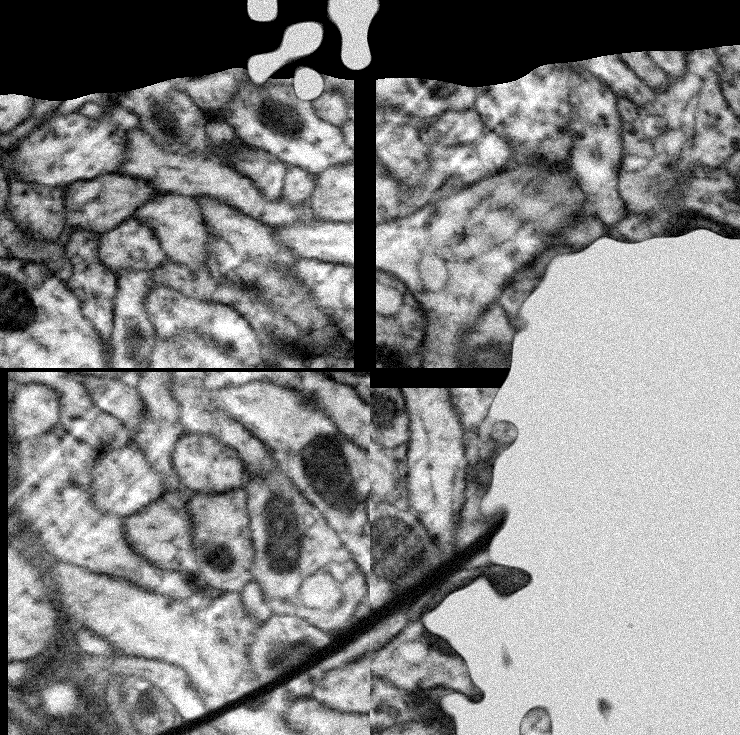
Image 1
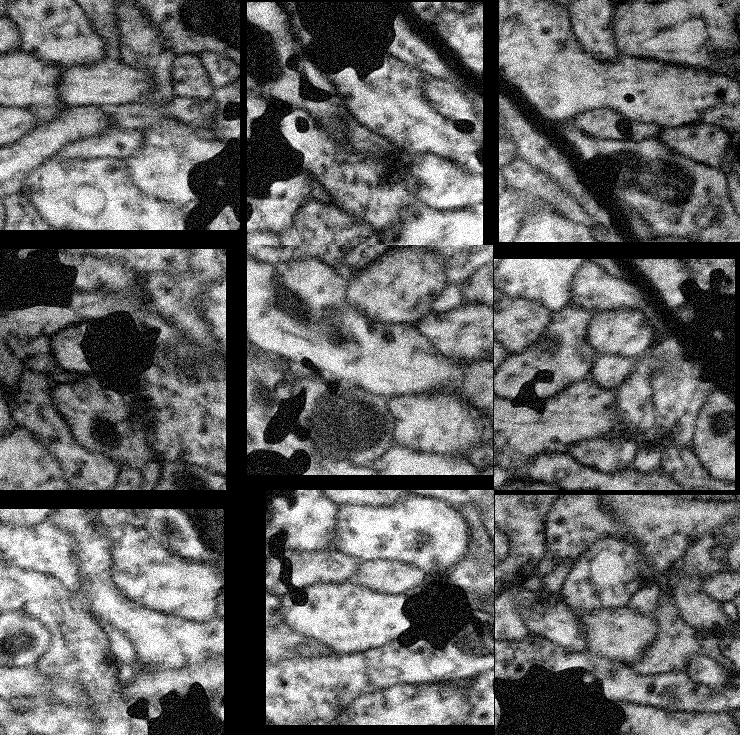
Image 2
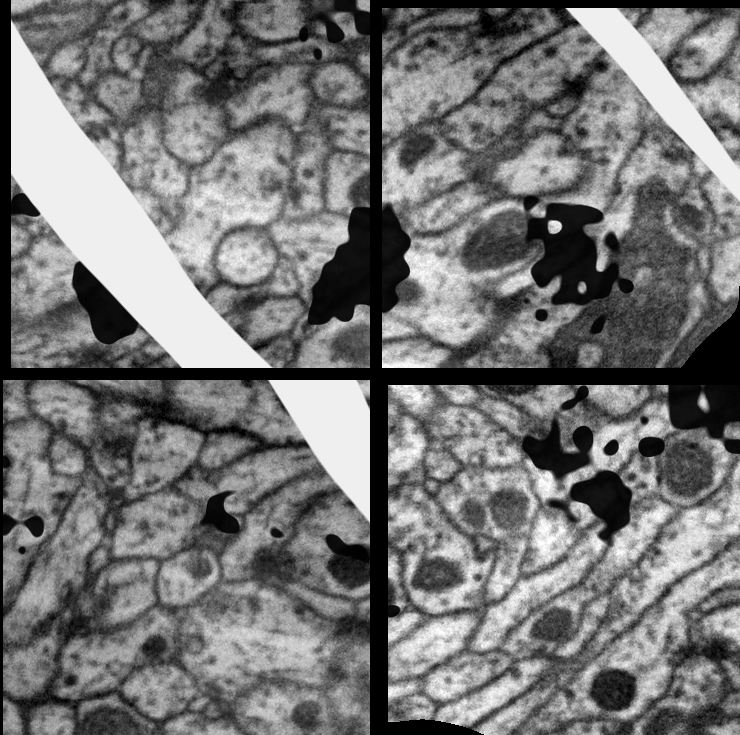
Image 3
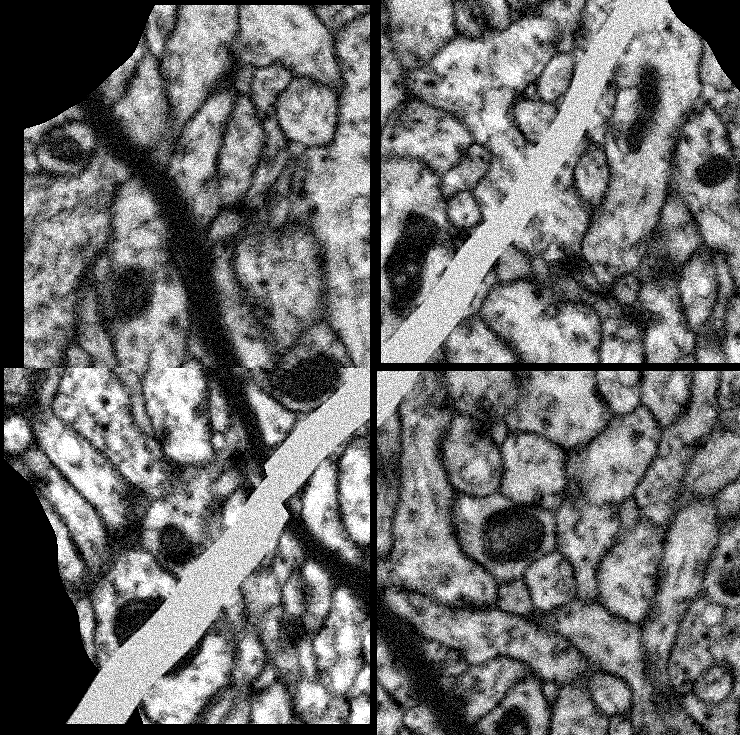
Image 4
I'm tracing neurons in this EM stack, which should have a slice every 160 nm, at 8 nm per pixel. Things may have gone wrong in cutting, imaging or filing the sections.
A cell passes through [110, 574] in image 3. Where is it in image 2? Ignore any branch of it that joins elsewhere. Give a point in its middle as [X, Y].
[536, 266]

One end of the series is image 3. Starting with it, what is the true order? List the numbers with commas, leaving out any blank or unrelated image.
3, 4, 2, 1

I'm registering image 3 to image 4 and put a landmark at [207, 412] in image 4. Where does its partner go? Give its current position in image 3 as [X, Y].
[706, 606]

